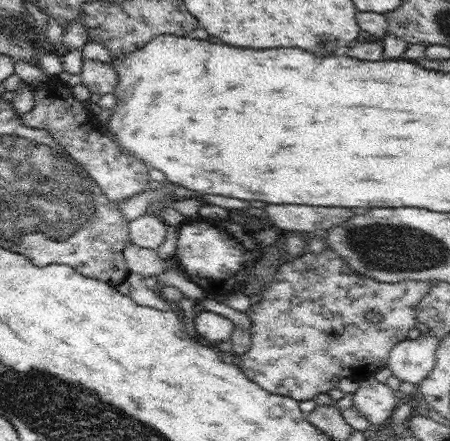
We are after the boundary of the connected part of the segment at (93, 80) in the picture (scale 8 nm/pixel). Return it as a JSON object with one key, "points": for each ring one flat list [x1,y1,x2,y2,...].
{"points":[[83,59,81,70,81,84,86,86,91,93,113,93,118,84,118,75,110,63,100,60]]}

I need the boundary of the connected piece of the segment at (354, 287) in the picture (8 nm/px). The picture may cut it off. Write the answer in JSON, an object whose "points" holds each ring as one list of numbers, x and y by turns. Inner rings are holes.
{"points":[[326,246,321,252,313,252,308,250,300,257,288,260,277,270,274,281,268,286,263,286,263,292,260,295,262,298,255,306,250,306,246,314,252,319,252,327,250,328,252,346,250,350,243,355,238,356,237,363,242,369,242,372,254,382,257,382,263,389,274,394,291,396,292,398,304,400,313,399,317,394,328,393,338,385,342,378,354,376,356,372,365,372,367,377,374,376,382,367,386,366,389,354,395,344,407,338,408,332,415,328,418,324,416,311,417,306,421,303,422,298,431,290,431,283,428,281,405,280,395,283,385,283,368,276,359,275,354,272,334,249],[366,312,378,312,383,316,381,322,368,322,366,320]]}

